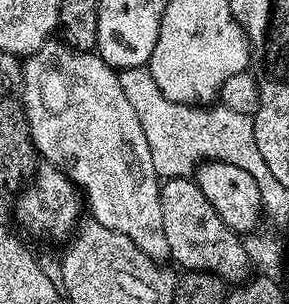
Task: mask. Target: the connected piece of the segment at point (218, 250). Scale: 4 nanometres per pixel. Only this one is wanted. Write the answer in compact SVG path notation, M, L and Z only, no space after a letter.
M179 177L164 180L159 190L161 215L165 219L165 239L169 239L171 261L184 270L205 271L220 277L224 283L242 283L252 276L252 258L243 246L244 238L224 223L205 199L198 180Z

